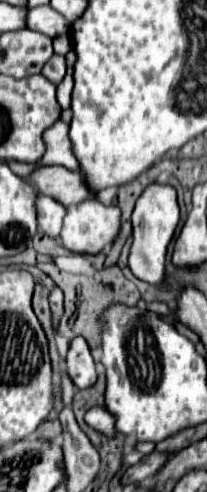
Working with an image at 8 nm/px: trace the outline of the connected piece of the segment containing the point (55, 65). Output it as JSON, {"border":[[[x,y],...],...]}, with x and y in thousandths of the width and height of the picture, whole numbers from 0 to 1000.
{"border":[[[261,110],[261,114],[222,126],[203,150],[213,150],[251,171],[290,171],[300,159],[309,159],[309,150],[319,150],[319,126],[309,126],[309,118],[280,114],[280,110]]]}

